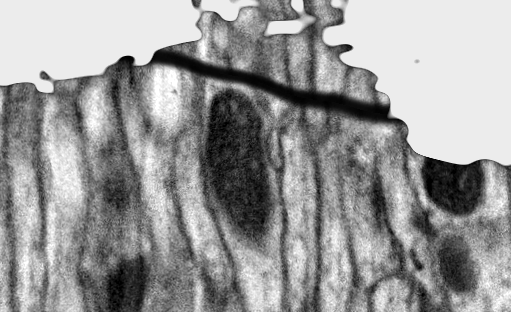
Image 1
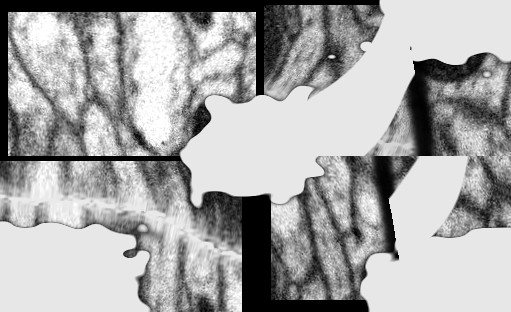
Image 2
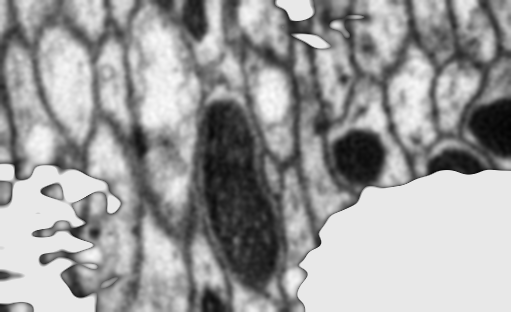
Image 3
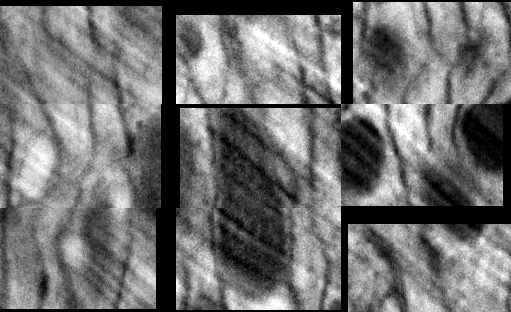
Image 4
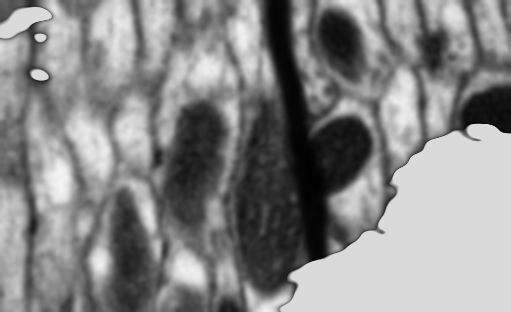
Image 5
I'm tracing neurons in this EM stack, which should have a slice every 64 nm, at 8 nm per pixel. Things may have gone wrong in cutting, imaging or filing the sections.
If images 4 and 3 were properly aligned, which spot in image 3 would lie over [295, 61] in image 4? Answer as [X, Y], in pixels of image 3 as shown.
[288, 48]

